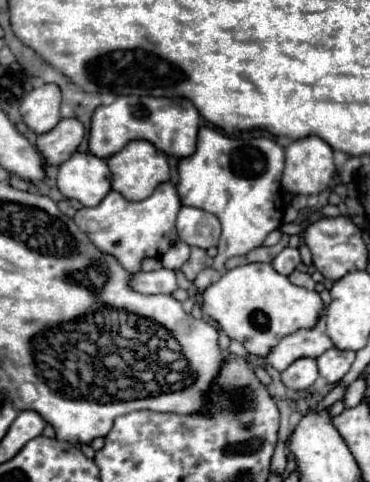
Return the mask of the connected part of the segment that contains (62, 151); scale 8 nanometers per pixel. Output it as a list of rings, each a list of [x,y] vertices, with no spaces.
[[[64,118],[46,134],[40,134],[36,140],[36,148],[44,156],[46,164],[60,166],[66,162],[84,140],[84,126],[76,118]]]

